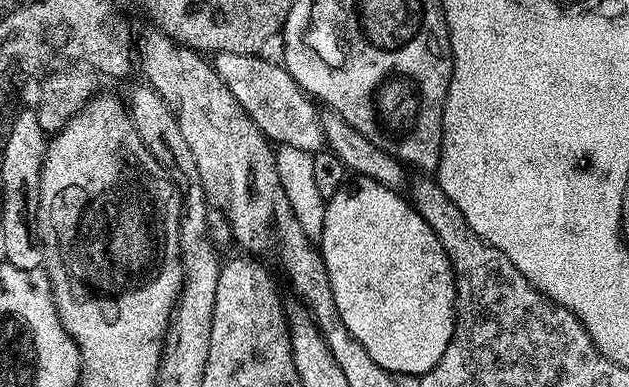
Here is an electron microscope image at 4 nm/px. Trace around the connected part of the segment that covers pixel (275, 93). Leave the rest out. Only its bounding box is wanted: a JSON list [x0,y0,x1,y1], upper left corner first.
[213,52,326,153]

